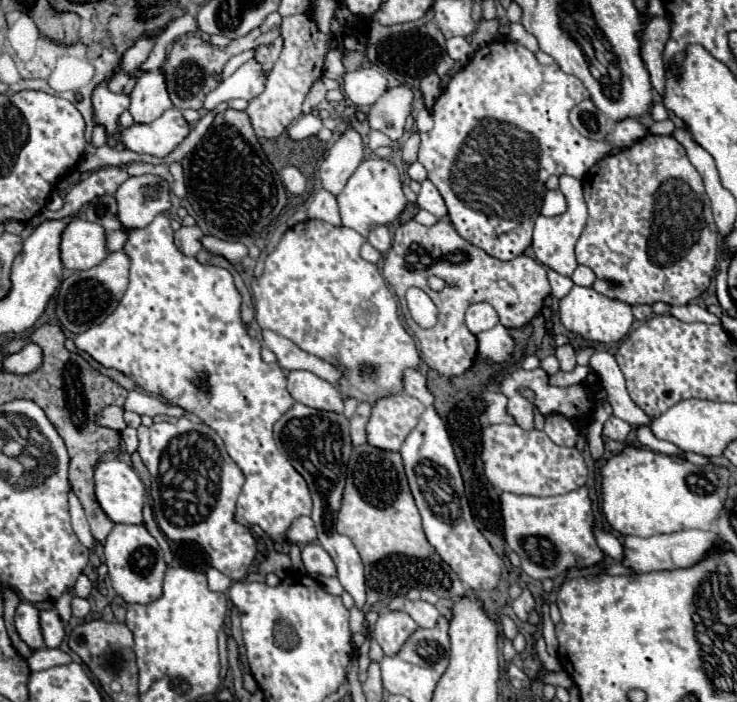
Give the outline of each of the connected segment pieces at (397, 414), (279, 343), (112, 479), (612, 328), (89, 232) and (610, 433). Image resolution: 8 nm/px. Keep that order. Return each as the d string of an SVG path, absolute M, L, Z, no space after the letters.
M405 393L381 397L371 411L367 423L367 443L385 449L399 451L405 437L417 425L425 405Z
M263 331L263 341L265 341L265 347L269 347L277 355L277 363L285 371L305 369L305 371L311 371L317 377L321 377L333 385L339 385L343 373L335 365L331 365L331 363L327 363L315 355L305 353L293 341L289 341L289 339L273 333L273 331Z
M113 459L101 461L95 469L95 497L113 523L139 525L143 521L145 487L133 467Z
M577 285L559 301L559 317L567 331L597 343L615 343L623 339L633 325L633 313L627 303L609 299L589 287L577 287Z
M73 219L61 235L61 261L63 267L77 271L89 269L105 259L105 231L101 225L87 219Z
M611 415L603 425L603 435L609 439L615 439L615 441L621 441L621 443L627 443L627 436L630 431L629 423L617 419L615 415Z

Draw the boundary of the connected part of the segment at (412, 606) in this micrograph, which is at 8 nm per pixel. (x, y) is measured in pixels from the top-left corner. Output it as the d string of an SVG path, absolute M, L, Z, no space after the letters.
M417 599L417 601L405 601L403 609L405 609L405 613L411 615L411 619L419 627L435 627L437 617L439 617L439 611L431 603L421 601L421 599Z

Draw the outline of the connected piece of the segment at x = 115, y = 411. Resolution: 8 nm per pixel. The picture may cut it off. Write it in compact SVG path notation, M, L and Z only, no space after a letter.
M105 407L101 413L97 413L97 425L109 427L109 429L121 433L125 429L123 407Z

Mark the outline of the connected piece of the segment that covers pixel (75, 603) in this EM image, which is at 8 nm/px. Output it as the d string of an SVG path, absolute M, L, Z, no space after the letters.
M73 597L73 601L71 601L71 611L73 611L73 615L75 615L75 617L79 617L79 619L87 617L89 609L91 609L91 607L89 607L89 601L87 601L87 599Z

